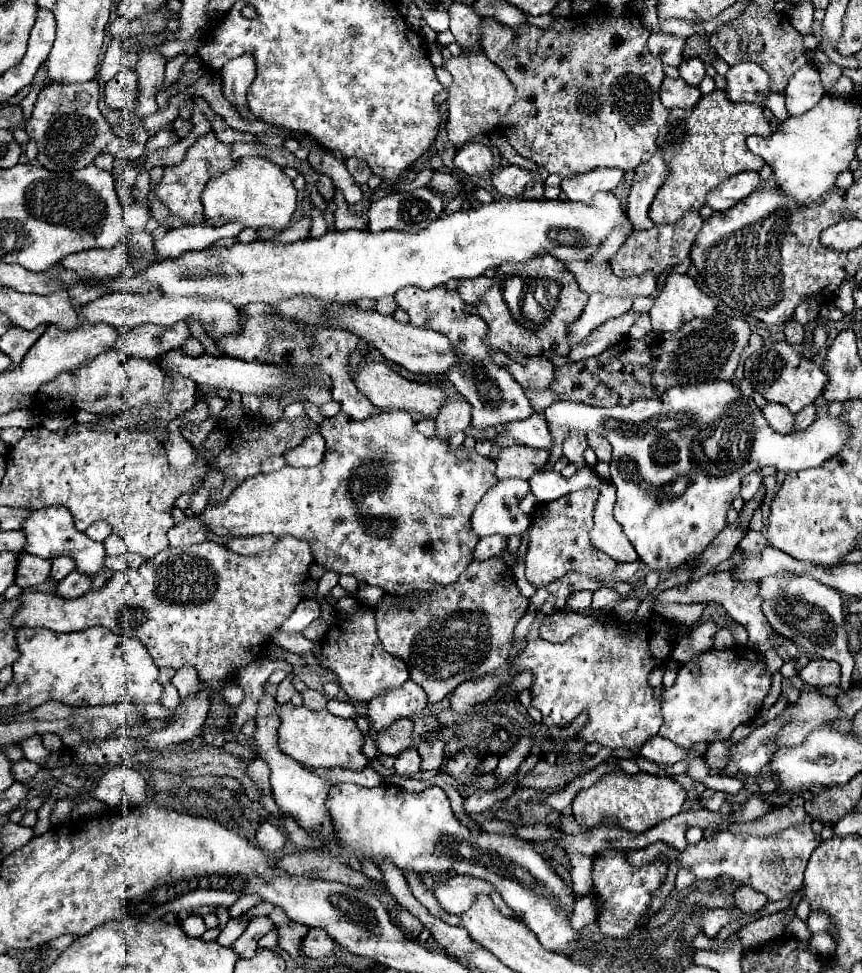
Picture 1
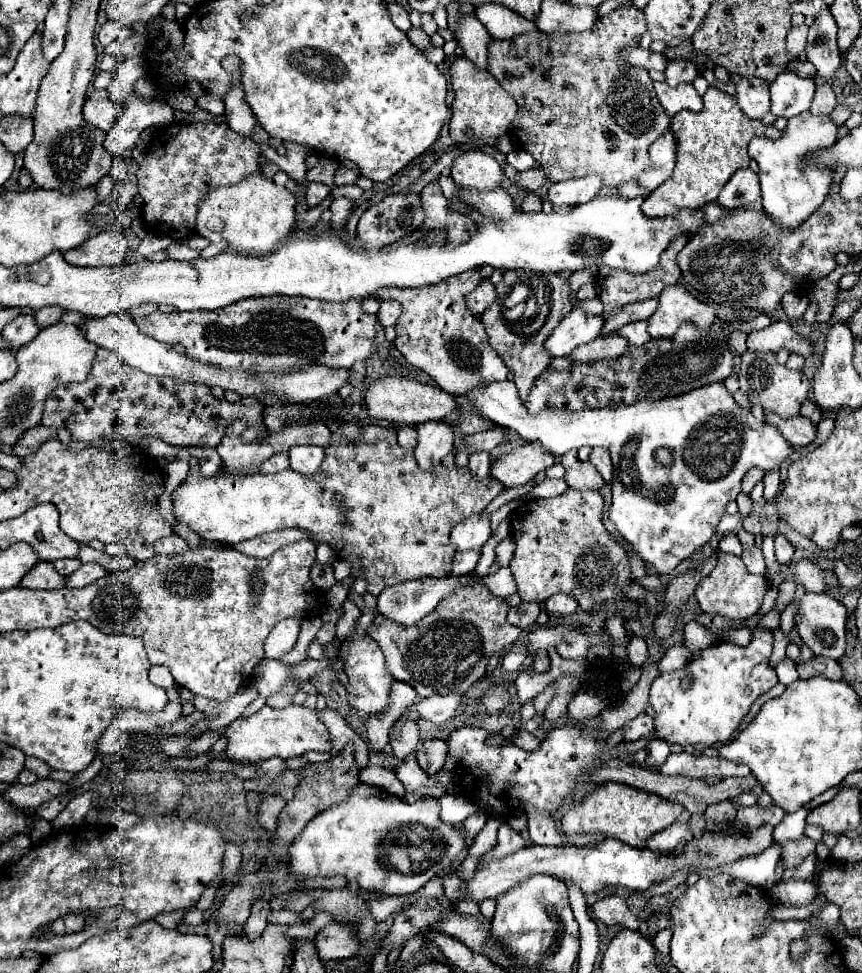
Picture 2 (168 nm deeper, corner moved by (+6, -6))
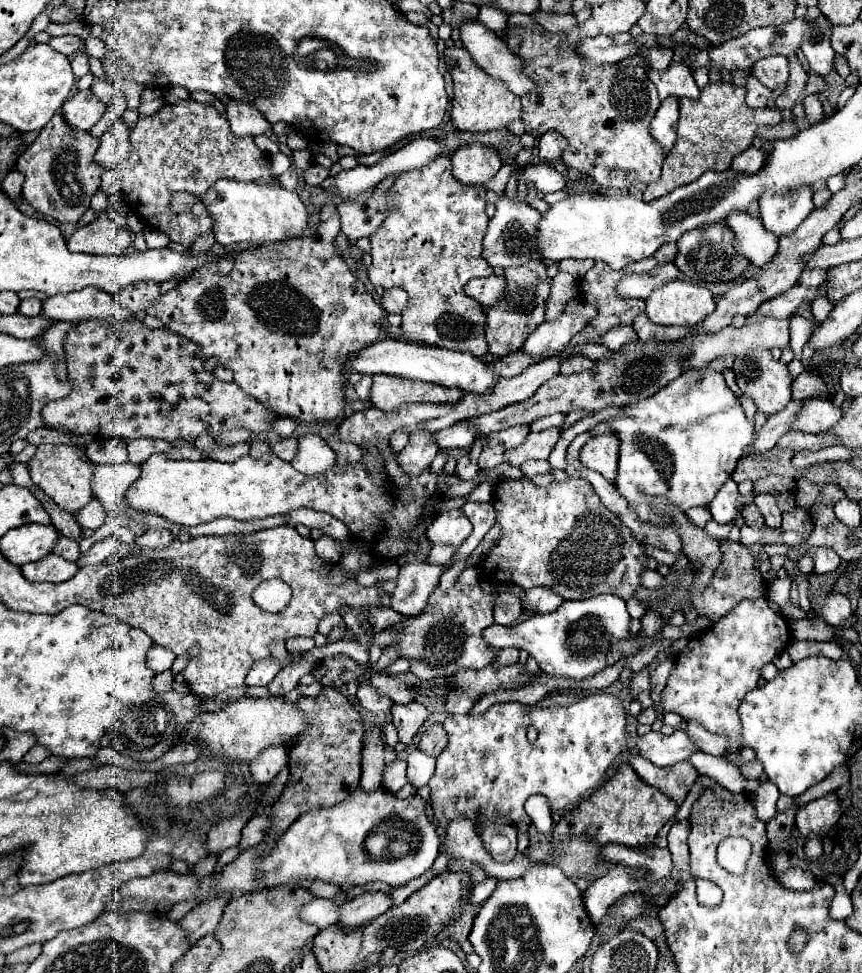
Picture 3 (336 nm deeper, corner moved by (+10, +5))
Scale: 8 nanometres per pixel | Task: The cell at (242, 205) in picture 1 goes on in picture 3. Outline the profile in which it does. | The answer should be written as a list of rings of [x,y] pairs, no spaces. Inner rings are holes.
[[[219,179],[205,195],[203,201],[215,219],[215,239],[225,247],[257,247],[265,243],[287,241],[301,237],[307,225],[307,209],[295,191],[287,191],[281,185],[263,183],[239,183],[233,179]]]

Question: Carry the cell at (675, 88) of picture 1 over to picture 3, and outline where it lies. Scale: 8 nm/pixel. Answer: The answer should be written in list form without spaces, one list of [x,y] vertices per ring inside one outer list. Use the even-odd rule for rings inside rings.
[[[671,63],[665,71],[651,69],[649,79],[655,83],[661,99],[667,99],[669,95],[699,99],[699,87],[691,75],[691,69],[683,63]]]

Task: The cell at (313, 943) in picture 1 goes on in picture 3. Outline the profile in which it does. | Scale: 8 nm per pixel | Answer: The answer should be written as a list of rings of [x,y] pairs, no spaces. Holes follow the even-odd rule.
[[[369,891],[359,897],[355,897],[349,903],[341,905],[341,917],[339,925],[343,929],[357,929],[367,925],[371,919],[379,917],[391,907],[391,895],[383,891]]]

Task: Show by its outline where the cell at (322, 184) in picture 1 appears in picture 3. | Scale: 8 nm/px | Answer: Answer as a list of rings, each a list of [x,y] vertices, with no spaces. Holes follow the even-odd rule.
[[[311,163],[311,167],[303,173],[303,179],[307,185],[321,185],[321,181],[329,175],[329,169],[317,165],[317,163]]]

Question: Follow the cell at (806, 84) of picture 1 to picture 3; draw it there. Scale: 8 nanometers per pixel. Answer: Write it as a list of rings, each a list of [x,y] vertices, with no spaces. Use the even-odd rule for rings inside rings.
[[[779,55],[763,57],[763,59],[759,59],[759,61],[751,67],[751,75],[757,77],[757,79],[759,79],[765,87],[769,87],[769,89],[785,87],[785,85],[787,85],[787,79],[789,79],[787,57],[779,57]]]

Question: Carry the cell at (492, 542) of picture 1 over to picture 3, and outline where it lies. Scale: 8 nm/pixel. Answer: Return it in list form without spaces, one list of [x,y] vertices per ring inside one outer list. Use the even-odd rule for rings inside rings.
[[[435,545],[435,547],[431,547],[431,551],[429,551],[427,563],[431,563],[431,565],[445,565],[445,563],[453,557],[453,553],[455,553],[455,549],[447,549],[447,547],[443,547],[443,545]]]

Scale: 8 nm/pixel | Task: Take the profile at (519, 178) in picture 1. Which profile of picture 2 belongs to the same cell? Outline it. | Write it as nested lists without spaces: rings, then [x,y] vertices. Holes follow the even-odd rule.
[[[533,168],[533,170],[519,172],[519,178],[517,178],[517,180],[511,180],[511,184],[517,186],[517,188],[521,188],[521,190],[535,192],[535,190],[539,190],[541,186],[547,184],[547,178],[543,176],[543,170],[541,170],[541,168]]]

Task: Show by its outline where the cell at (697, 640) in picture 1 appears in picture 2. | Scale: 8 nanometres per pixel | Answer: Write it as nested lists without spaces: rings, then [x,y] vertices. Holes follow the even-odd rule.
[[[677,644],[665,652],[663,660],[659,662],[659,670],[661,672],[673,672],[673,670],[683,668],[683,664],[687,664],[689,660],[691,660],[691,650],[685,644]]]

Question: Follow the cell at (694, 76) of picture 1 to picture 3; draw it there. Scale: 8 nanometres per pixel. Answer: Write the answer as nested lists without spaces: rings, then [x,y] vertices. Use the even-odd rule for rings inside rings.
[[[641,47],[641,55],[647,59],[649,67],[657,71],[667,69],[673,59],[673,51],[667,47]]]

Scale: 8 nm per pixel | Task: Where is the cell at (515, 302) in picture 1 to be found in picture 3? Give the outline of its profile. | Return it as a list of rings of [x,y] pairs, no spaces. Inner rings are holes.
[[[529,261],[521,267],[505,269],[507,279],[507,297],[499,301],[497,307],[487,311],[487,325],[485,325],[485,339],[489,345],[489,353],[495,357],[503,357],[511,351],[521,349],[527,335],[531,335],[543,321],[545,321],[545,301],[549,297],[551,279],[545,273],[543,261]]]

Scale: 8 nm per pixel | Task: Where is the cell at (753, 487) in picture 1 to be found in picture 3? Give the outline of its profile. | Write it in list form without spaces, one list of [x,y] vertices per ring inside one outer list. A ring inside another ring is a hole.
[[[791,399],[783,411],[779,411],[775,415],[769,415],[767,421],[765,421],[765,425],[757,433],[757,439],[753,443],[753,453],[765,453],[765,451],[773,449],[775,443],[777,443],[777,439],[791,429],[791,423],[795,421],[795,415],[803,409],[803,405],[807,401],[809,399],[805,399],[805,401]]]

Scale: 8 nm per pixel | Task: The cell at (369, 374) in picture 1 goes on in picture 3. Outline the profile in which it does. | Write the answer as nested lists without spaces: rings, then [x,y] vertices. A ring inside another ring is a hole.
[[[373,375],[371,403],[381,411],[397,411],[409,403],[455,403],[465,393],[435,383],[411,381],[395,375]]]

